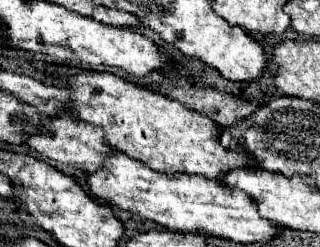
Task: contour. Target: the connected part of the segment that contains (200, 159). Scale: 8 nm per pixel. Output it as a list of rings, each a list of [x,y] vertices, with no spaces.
[[[77,72],[75,76],[71,76],[71,82],[67,88],[73,92],[71,108],[73,108],[73,116],[77,120],[103,128],[107,144],[111,144],[115,150],[125,152],[129,158],[135,158],[135,160],[147,164],[149,168],[153,168],[157,172],[201,174],[209,180],[219,180],[221,174],[235,170],[235,168],[257,168],[253,158],[245,158],[245,154],[241,154],[241,150],[225,150],[225,146],[221,146],[219,136],[221,136],[223,126],[219,126],[217,122],[213,122],[211,118],[207,118],[195,110],[185,108],[181,102],[171,100],[163,94],[157,94],[147,88],[125,82],[123,78],[117,78],[113,74],[99,74],[99,72]]]

